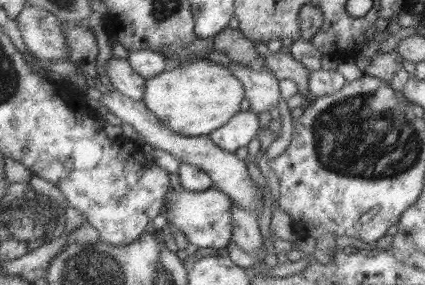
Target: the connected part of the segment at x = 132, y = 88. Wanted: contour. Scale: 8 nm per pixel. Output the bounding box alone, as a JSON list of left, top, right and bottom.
[105,57,145,101]

